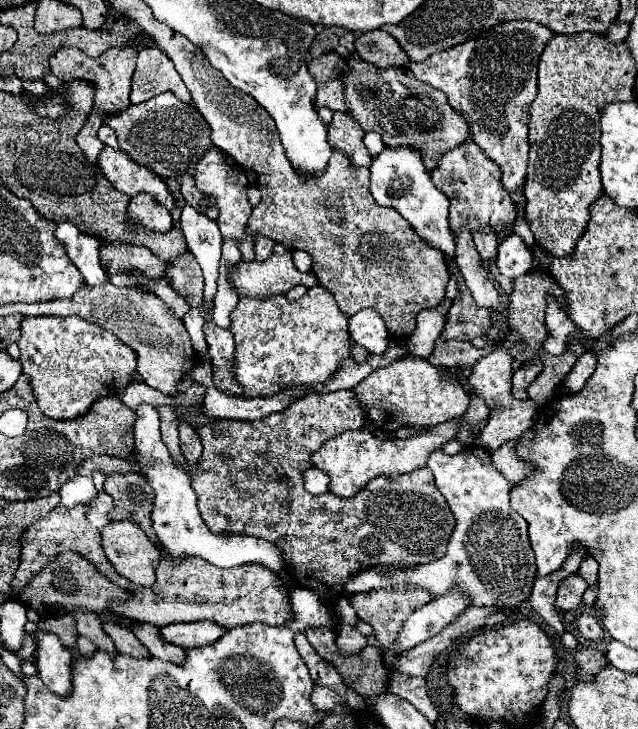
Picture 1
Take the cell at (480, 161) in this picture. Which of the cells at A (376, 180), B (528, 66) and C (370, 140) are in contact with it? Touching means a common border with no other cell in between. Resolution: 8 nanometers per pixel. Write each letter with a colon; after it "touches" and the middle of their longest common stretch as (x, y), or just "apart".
A: touches (447, 199)
B: touches (495, 163)
C: apart

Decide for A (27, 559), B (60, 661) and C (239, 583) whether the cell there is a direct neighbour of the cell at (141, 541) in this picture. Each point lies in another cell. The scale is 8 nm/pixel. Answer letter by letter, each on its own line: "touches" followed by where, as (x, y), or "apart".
A: touches (111, 562)
B: apart
C: touches (154, 574)

